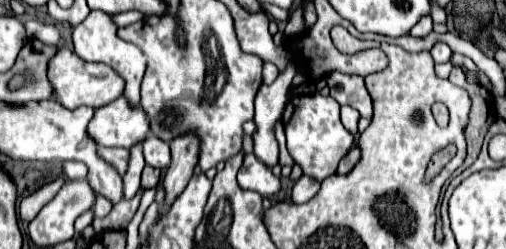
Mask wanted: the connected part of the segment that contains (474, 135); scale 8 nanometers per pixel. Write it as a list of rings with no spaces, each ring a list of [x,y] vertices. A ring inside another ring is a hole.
[[[454,68],[450,74],[450,82],[456,86],[462,86],[470,98],[472,98],[472,110],[470,110],[470,120],[466,126],[467,156],[464,164],[456,170],[456,176],[470,164],[474,164],[478,158],[478,152],[482,148],[482,140],[488,132],[488,116],[490,116],[490,102],[488,102],[488,92],[480,84],[468,84],[464,74]]]

